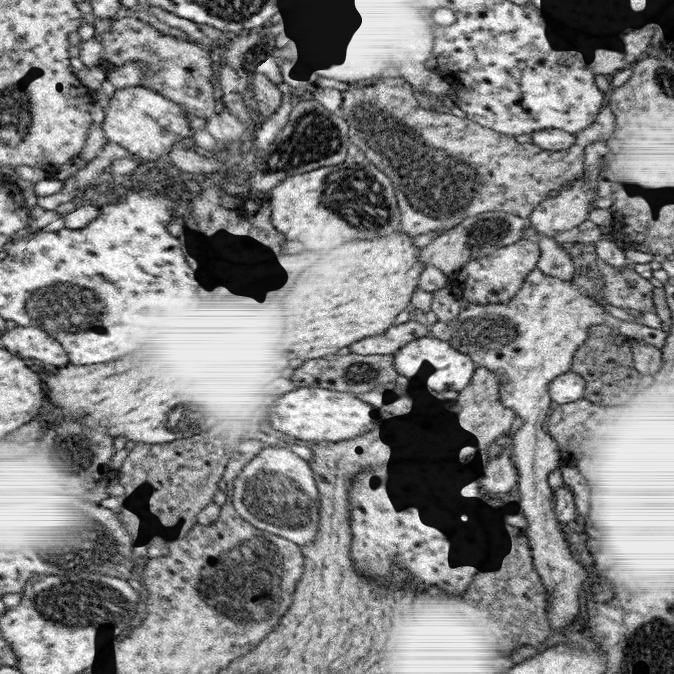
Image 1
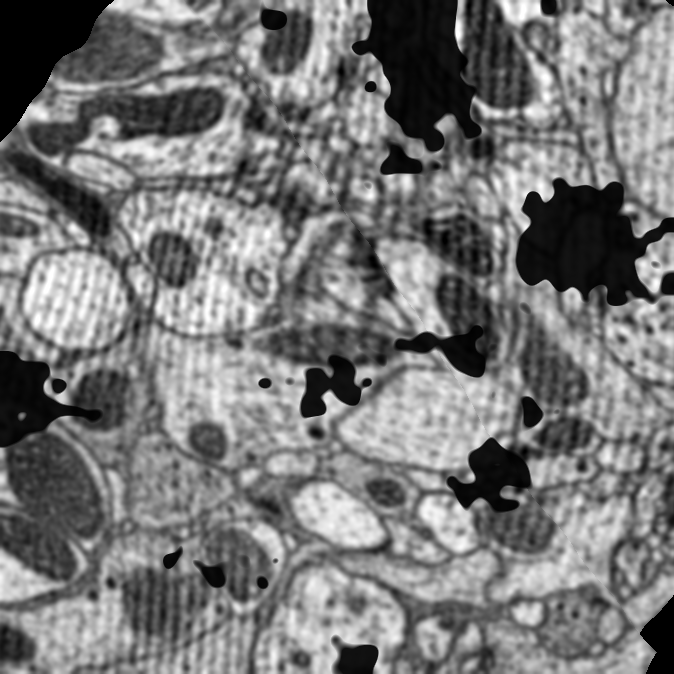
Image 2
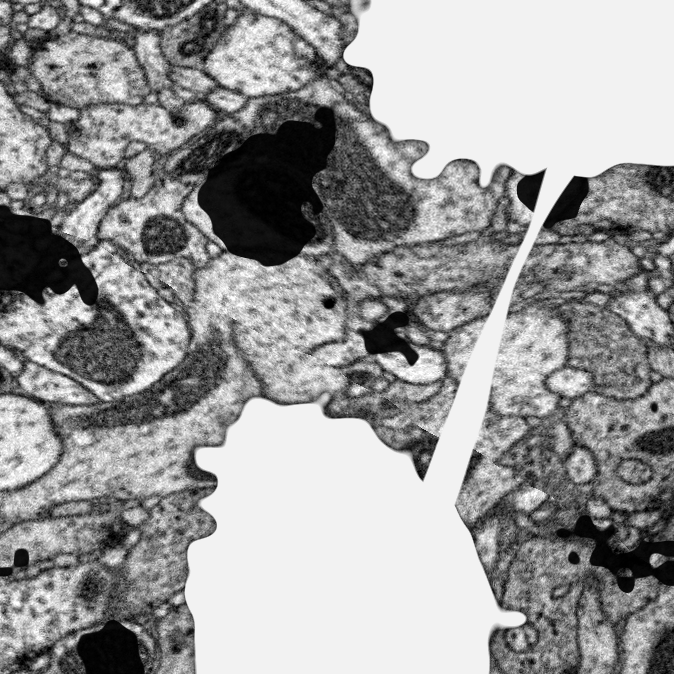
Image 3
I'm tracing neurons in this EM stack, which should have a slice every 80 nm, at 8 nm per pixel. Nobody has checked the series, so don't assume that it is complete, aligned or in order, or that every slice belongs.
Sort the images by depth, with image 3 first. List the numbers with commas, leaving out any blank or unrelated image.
3, 1, 2

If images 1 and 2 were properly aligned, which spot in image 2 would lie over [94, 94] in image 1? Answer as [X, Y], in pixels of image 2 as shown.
[346, 73]

